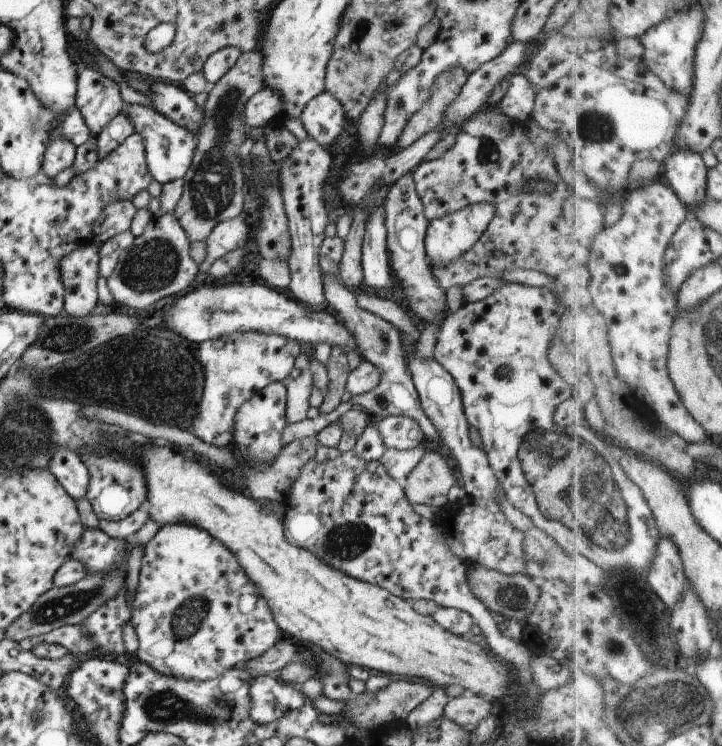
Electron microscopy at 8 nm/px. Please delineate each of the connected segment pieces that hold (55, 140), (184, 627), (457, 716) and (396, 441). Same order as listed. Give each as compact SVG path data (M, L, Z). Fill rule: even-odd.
M52 135L42 158L41 172L53 180L56 174L71 168L75 148L73 143Z
M177 523L159 527L142 550L138 583L130 606L129 624L133 627L138 640L137 650L133 653L134 661L150 666L155 672L163 676L172 676L186 681L208 681L218 677L224 670L232 669L235 664L246 663L249 659L254 659L268 648L271 648L281 636L279 628L275 624L265 600L261 600L261 595L256 586L252 585L252 582L244 575L243 569L237 562L235 556L231 556L231 552L227 552L227 548L223 548L223 544L213 540L202 528L195 528L191 524Z
M473 693L457 696L446 702L442 716L452 720L456 725L474 729L491 712L491 703Z
M389 415L377 419L379 434L385 448L402 451L419 446L425 438L416 420L403 415Z

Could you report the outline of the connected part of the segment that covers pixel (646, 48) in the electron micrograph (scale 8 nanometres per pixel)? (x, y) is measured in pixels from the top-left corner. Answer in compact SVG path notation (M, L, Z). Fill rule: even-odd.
M692 3L683 13L664 20L661 24L651 27L639 39L642 47L642 58L645 64L662 81L675 92L689 96L694 90L694 74L696 67L696 48L704 35L705 13L700 4Z

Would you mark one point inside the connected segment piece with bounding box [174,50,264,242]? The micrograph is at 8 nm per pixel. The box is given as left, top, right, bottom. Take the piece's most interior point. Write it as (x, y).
(212, 192)

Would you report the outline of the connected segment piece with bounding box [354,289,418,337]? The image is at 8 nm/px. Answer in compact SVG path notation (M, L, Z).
M357 289L354 291L355 303L361 309L369 311L371 314L386 320L394 326L400 333L405 332L411 337L416 337L418 331L415 323L405 314L403 310L391 298L380 298L376 294Z

